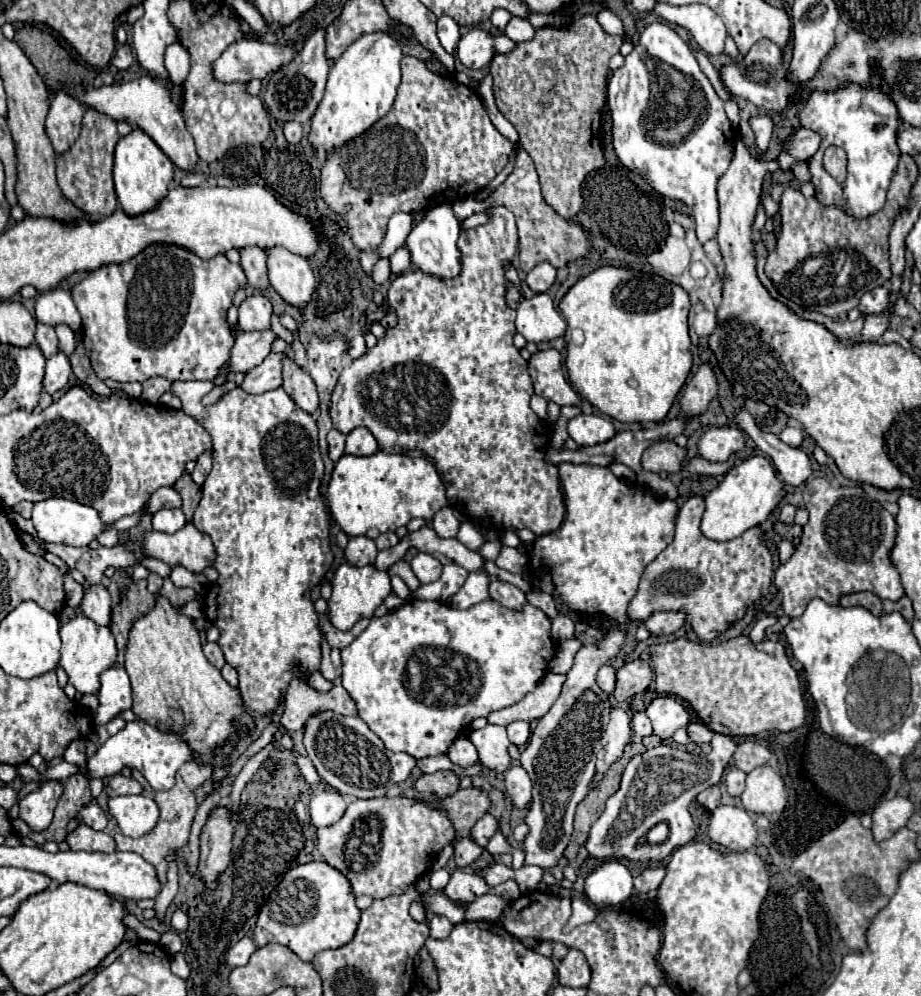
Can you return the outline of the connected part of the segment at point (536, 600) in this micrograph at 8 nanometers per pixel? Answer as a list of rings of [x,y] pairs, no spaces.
[[[531,592],[531,594],[527,594],[527,598],[529,598],[529,602],[533,606],[537,606],[539,610],[543,610],[547,616],[557,616],[555,602],[553,602],[553,596],[551,594],[547,594],[547,592],[541,592],[541,594]]]

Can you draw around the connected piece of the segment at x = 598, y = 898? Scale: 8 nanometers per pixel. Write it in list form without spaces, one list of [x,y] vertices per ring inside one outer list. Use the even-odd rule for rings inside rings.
[[[611,858],[585,878],[585,894],[599,908],[613,908],[625,902],[633,892],[633,876],[629,868]]]

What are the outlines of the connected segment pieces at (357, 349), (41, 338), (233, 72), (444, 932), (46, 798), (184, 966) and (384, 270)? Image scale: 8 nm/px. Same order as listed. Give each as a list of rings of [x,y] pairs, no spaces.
[[[359,332],[359,334],[355,334],[353,338],[351,338],[351,342],[349,342],[349,354],[351,354],[351,358],[359,358],[359,356],[363,356],[365,354],[365,340],[363,340],[363,334]]]
[[[37,324],[37,334],[35,334],[35,340],[37,340],[37,346],[43,350],[45,358],[55,354],[59,348],[57,348],[57,336],[55,336],[55,330],[53,326],[47,326],[47,324]]]
[[[239,40],[215,60],[213,76],[221,82],[249,82],[253,78],[263,80],[277,72],[285,64],[293,62],[299,54],[293,46],[267,44],[259,40]]]
[[[433,916],[429,920],[429,928],[431,928],[431,938],[441,940],[441,938],[447,938],[449,936],[453,924],[445,916]]]
[[[43,782],[37,792],[27,794],[19,802],[19,816],[33,832],[43,832],[53,822],[55,804],[63,792],[61,782]]]
[[[181,952],[173,956],[173,960],[171,960],[171,970],[173,970],[179,978],[183,978],[183,980],[189,978],[189,974],[191,974],[191,972],[189,972],[189,964],[185,962],[185,958],[183,958]]]
[[[379,260],[375,264],[375,270],[373,270],[373,282],[375,284],[383,284],[387,282],[391,276],[391,270],[389,270],[389,260]]]

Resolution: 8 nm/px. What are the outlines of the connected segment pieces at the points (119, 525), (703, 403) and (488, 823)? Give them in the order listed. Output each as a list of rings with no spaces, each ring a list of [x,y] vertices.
[[[143,508],[141,512],[137,512],[137,514],[131,514],[131,516],[125,516],[125,518],[121,518],[121,520],[117,520],[111,528],[115,528],[117,532],[123,532],[123,530],[129,530],[129,528],[133,528],[133,526],[137,526],[139,524],[139,520],[143,518],[143,514],[147,514],[147,510]]]
[[[709,362],[701,364],[697,374],[691,378],[691,382],[683,390],[681,398],[681,414],[687,416],[701,416],[709,402],[717,396],[717,378]]]
[[[485,814],[483,818],[479,818],[475,822],[475,826],[471,828],[471,838],[479,844],[479,846],[487,846],[489,838],[495,834],[497,830],[497,820],[491,814]]]

